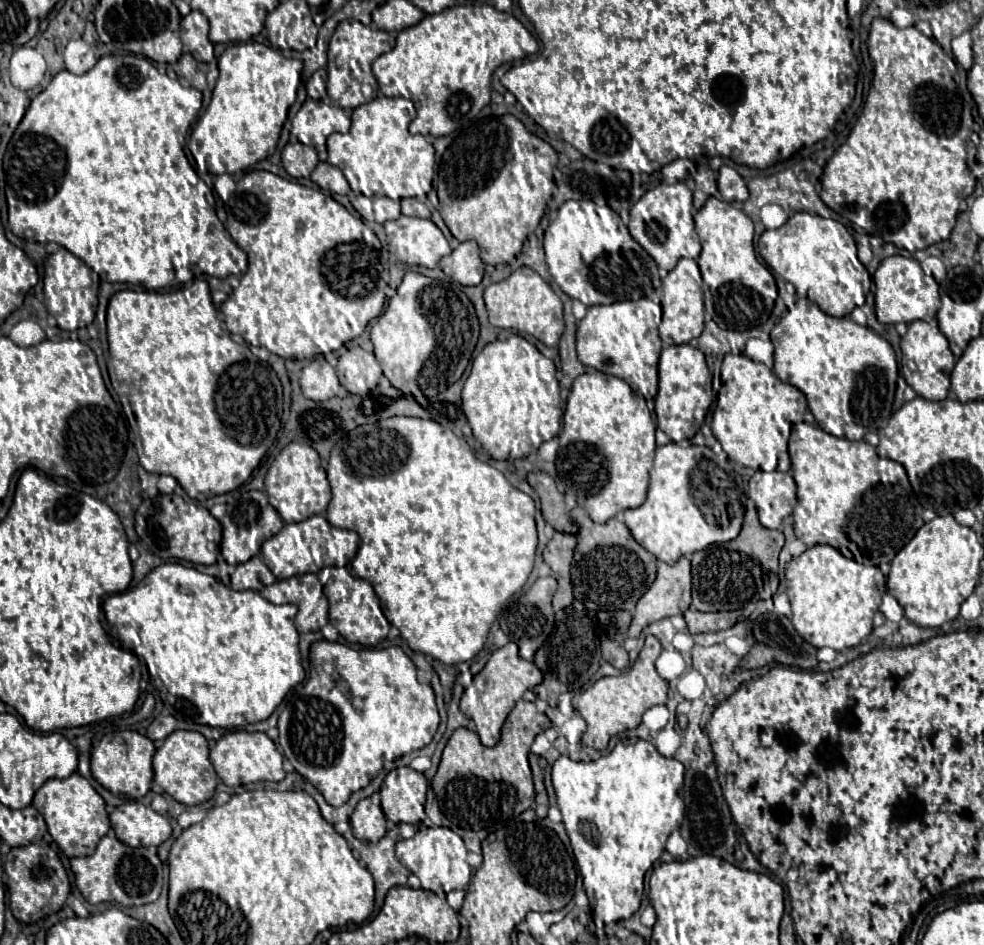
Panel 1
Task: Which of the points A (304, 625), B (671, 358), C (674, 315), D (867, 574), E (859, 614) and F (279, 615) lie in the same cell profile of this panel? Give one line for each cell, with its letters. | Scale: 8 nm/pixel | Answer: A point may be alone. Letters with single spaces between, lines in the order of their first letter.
A
B
C
D E
F

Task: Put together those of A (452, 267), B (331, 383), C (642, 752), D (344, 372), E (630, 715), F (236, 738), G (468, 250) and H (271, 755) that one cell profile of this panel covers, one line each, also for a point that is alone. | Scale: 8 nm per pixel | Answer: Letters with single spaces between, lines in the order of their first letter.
A G
B
C
D
E
F H

